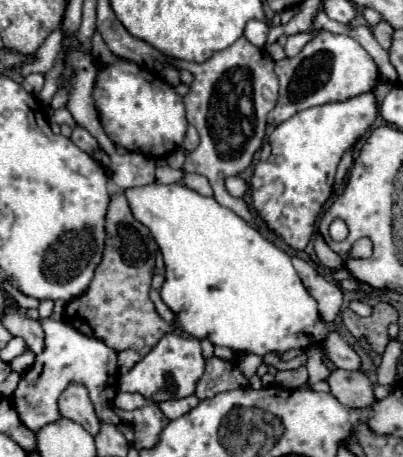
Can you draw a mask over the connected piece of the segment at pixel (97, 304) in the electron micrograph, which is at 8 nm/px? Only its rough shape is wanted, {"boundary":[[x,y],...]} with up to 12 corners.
{"boundary":[[122,192],[94,280],[64,322],[146,356],[168,332],[150,284],[158,246]]}

